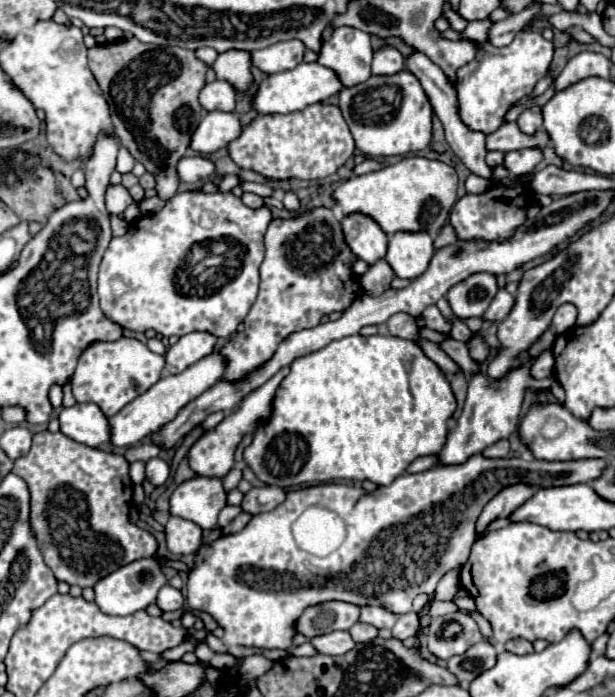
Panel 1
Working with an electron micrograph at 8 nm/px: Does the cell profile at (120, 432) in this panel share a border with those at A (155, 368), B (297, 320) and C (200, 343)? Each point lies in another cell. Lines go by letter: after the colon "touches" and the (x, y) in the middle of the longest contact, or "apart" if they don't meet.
A: touches (135, 397)
B: touches (225, 363)
C: touches (189, 366)

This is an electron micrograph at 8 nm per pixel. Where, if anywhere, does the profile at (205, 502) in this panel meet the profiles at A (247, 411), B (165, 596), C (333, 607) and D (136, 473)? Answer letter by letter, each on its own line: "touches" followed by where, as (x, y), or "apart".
A: touches (209, 476)
B: apart
C: apart
D: apart

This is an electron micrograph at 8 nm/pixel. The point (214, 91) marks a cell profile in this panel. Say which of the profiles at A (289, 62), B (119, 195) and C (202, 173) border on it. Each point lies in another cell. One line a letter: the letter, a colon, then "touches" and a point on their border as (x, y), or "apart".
A: apart
B: apart
C: apart

